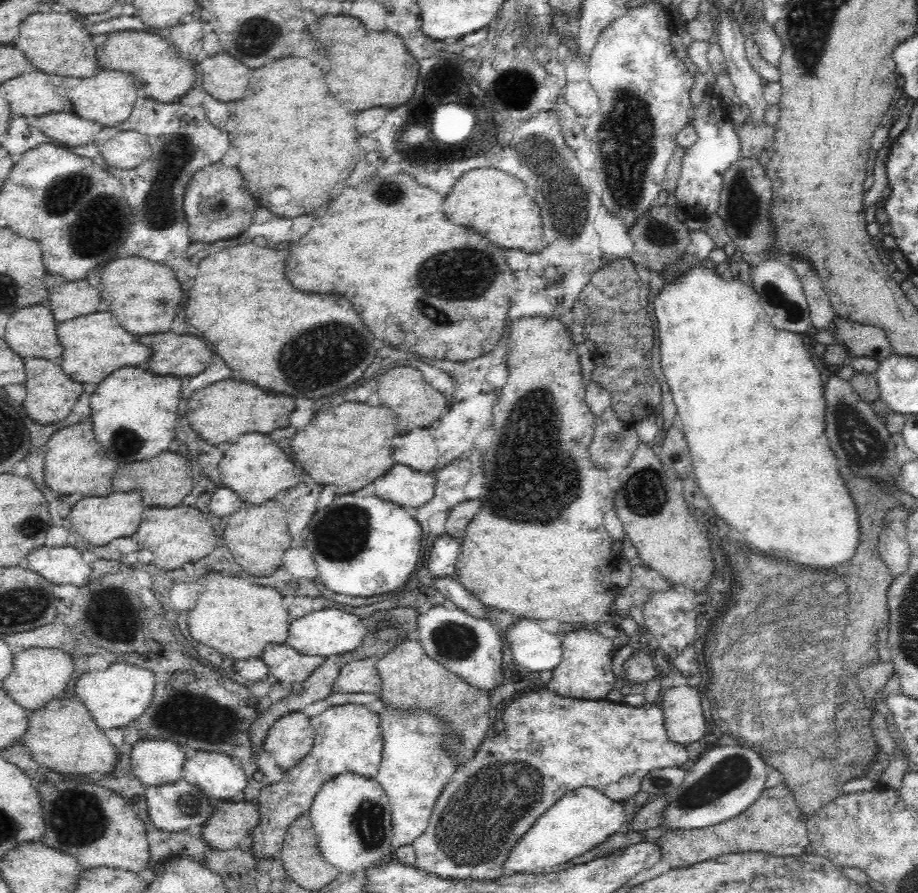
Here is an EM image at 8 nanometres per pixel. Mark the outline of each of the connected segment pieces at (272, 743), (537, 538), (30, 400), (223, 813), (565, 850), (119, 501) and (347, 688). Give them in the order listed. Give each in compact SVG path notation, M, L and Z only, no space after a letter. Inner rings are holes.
M296 711L274 722L262 745L281 770L287 771L310 754L314 740L309 718L302 711Z
M530 316L520 318L514 324L510 324L510 334L508 334L508 370L510 370L506 384L498 390L500 401L496 402L493 408L494 440L484 455L484 475L486 475L484 490L481 492L480 512L468 524L466 532L461 541L461 553L458 555L454 574L464 588L478 601L491 608L498 608L500 612L510 612L526 618L536 618L536 620L548 620L553 618L558 622L569 622L580 624L592 624L602 620L602 617L612 611L614 599L618 596L619 590L612 584L612 571L615 561L610 556L610 548L613 545L613 539L604 529L602 509L606 504L612 502L613 479L609 477L604 470L597 470L589 462L587 453L588 446L592 443L595 430L595 415L587 408L585 404L585 383L582 381L580 368L580 359L575 349L572 333L569 328L560 322L557 318L546 318L545 316ZM528 520L554 520L558 524L520 524Z
M26 357L25 366L26 398L20 408L25 414L38 424L52 424L61 422L71 415L74 402L83 394L82 385L72 381L60 368L58 362L47 361L43 358Z
M246 800L213 801L214 814L200 835L218 850L234 850L250 843L251 830L260 822L258 806Z
M580 787L566 793L518 838L502 870L508 875L525 875L526 872L538 875L565 868L573 858L586 854L611 837L624 824L625 815L623 803L606 798L598 789Z
M139 491L114 492L105 497L83 497L68 515L73 530L93 546L107 546L120 538L130 538L140 526L144 511L143 498Z
M378 657L352 661L340 669L338 679L334 683L333 692L336 694L375 694L381 692L381 679L376 670Z

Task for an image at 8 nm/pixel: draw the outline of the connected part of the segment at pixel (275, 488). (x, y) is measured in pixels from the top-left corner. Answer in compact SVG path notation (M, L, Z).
M244 434L238 438L234 446L226 452L220 462L220 480L224 487L231 488L242 500L250 504L264 504L278 496L282 490L294 488L300 480L296 476L294 464L286 458L286 454L270 440L266 434Z

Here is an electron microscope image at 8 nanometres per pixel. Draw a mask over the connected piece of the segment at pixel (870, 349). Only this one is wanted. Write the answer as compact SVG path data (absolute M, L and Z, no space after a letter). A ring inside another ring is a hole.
M836 314L832 323L836 338L838 342L843 342L849 359L866 356L881 361L893 355L888 337L882 329L846 320Z

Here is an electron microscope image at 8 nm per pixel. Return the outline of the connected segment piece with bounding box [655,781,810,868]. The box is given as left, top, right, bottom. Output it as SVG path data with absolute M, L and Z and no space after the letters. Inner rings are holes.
M784 781L774 788L766 788L750 808L730 820L702 829L669 829L655 843L663 851L662 860L670 862L671 868L688 867L720 855L748 851L796 856L806 853L806 847L810 845L807 816Z

